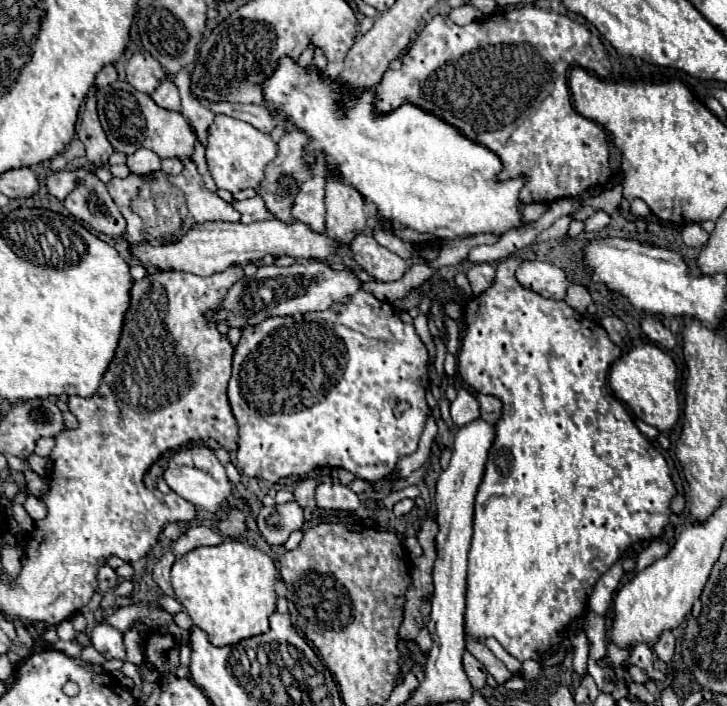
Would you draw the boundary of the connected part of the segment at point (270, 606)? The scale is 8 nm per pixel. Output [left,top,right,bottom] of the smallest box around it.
[172,540,276,646]

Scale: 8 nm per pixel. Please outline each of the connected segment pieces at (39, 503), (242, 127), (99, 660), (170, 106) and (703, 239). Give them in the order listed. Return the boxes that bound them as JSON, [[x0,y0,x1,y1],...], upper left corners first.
[[24,496,48,522],[206,114,276,194],[80,648,106,666],[152,78,180,112],[682,224,710,248]]

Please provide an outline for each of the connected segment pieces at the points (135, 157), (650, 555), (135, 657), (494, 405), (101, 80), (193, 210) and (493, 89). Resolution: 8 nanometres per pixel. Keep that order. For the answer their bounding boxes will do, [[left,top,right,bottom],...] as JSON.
[[126,148,160,176],[638,542,670,570],[124,628,144,666],[476,394,502,424],[94,64,116,87],[170,160,240,224],[376,6,610,204]]

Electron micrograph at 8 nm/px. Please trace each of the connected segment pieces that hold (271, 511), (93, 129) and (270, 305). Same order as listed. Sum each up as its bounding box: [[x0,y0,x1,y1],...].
[[256,502,304,544],[78,112,114,166],[206,262,362,326]]

